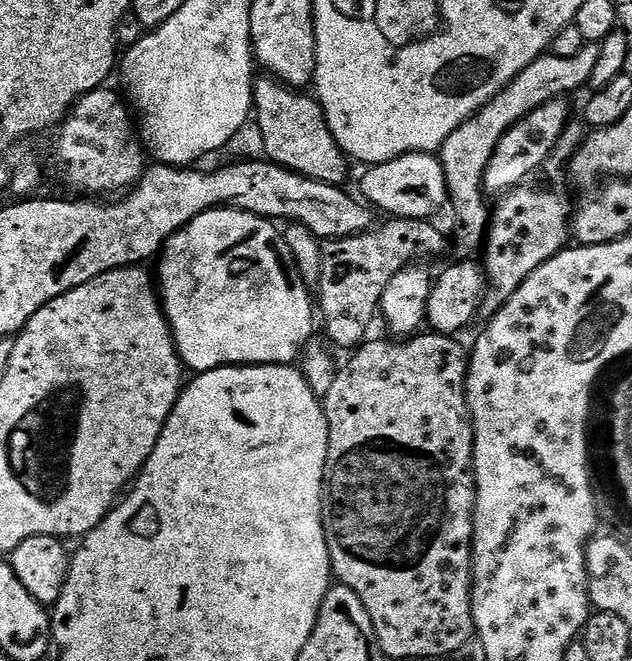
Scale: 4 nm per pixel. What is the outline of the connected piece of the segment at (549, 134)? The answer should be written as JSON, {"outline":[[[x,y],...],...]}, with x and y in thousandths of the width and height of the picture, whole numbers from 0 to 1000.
{"outline":[[[897,150],[872,151],[858,160],[851,160],[851,166],[845,166],[839,172],[832,172],[832,179],[826,179],[804,198],[794,209],[794,215],[788,215],[788,221],[782,227],[782,233],[775,239],[775,248],[769,251],[769,263],[766,265],[767,292],[796,293],[805,290],[810,284],[816,284],[821,278],[831,277],[837,271],[840,260],[848,260],[880,228],[880,218],[886,212],[888,201],[902,186],[899,177]]]}

